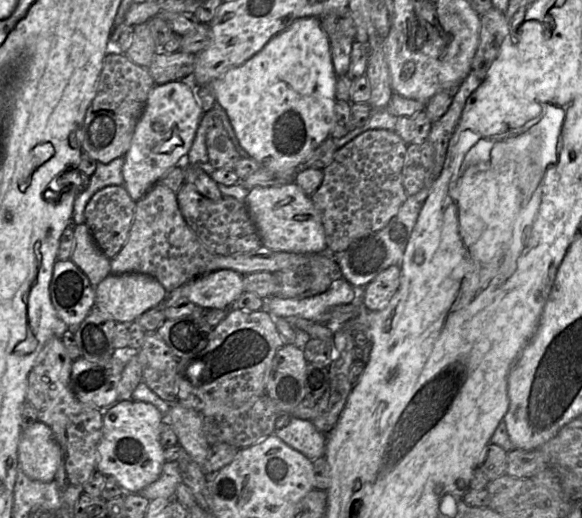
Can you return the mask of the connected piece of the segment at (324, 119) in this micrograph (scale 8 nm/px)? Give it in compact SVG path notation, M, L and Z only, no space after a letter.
M308 16L294 20L286 29L272 37L268 43L249 60L240 66L228 70L221 78L217 78L209 84L202 86L210 87L215 96L216 103L226 111L240 145L248 153L250 158L256 160L260 166L271 171L294 175L299 168L303 167L303 163L309 155L331 135L335 123L334 106L337 101L335 98L336 81L337 75L332 63L330 40L321 27L320 18Z

